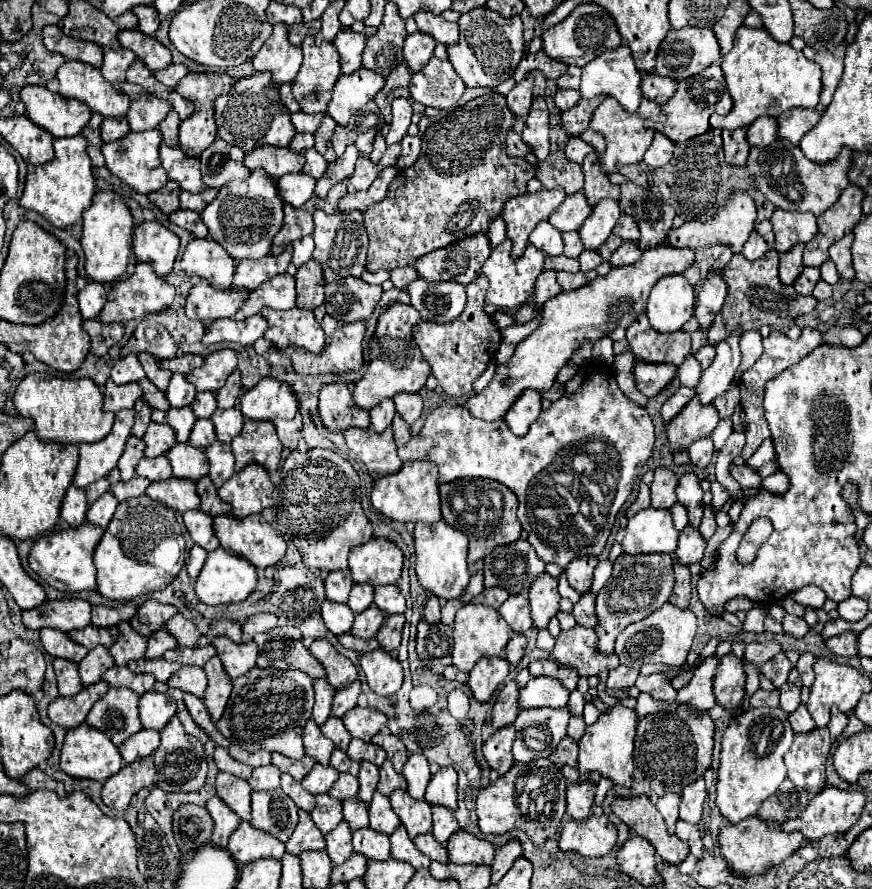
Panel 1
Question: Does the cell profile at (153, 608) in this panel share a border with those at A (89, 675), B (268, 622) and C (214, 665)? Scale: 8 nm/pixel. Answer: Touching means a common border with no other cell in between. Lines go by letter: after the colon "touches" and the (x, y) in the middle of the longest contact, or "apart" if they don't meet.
A: apart
B: apart
C: apart

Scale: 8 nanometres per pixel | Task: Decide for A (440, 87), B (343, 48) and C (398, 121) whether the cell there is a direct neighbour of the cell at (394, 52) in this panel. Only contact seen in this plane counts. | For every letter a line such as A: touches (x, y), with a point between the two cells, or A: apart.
A: apart
B: touches (363, 51)
C: apart

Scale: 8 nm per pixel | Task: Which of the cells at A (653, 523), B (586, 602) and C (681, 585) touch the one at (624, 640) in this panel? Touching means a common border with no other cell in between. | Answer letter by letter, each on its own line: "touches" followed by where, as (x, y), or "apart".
A: apart
B: apart
C: touches (677, 606)

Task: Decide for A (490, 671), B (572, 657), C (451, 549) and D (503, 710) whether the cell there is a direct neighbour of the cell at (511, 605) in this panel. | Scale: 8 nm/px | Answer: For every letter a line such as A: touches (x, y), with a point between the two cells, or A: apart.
A: apart
B: apart
C: apart
D: apart

